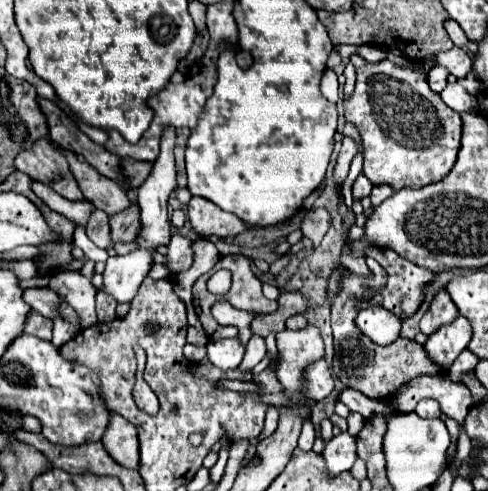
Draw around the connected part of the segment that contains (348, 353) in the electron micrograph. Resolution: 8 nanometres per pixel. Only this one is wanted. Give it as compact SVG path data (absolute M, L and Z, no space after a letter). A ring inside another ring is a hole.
M367 259L367 265L375 273L375 279L369 283L369 287L365 287L363 279L357 279L353 273L347 273L347 277L343 279L343 289L331 305L331 327L333 327L333 339L335 339L333 341L335 355L333 355L331 373L347 387L357 389L371 399L387 399L387 397L395 395L395 391L403 383L407 383L415 377L421 377L421 375L439 375L441 369L437 369L437 365L433 365L433 361L429 361L425 347L417 341L397 339L395 343L383 347L383 345L373 343L365 333L361 333L361 329L355 323L355 317L359 313L357 305L359 305L359 301L363 301L367 289L377 291L387 281L385 269L381 269L381 265L375 259Z

